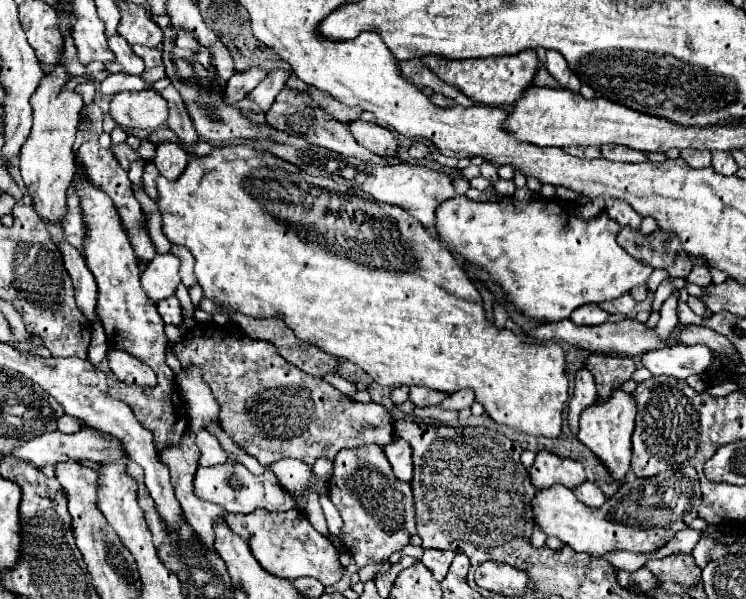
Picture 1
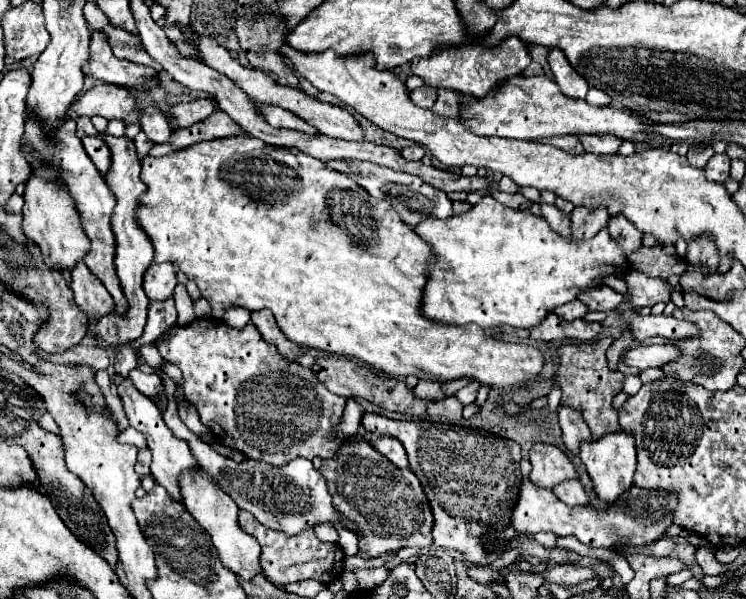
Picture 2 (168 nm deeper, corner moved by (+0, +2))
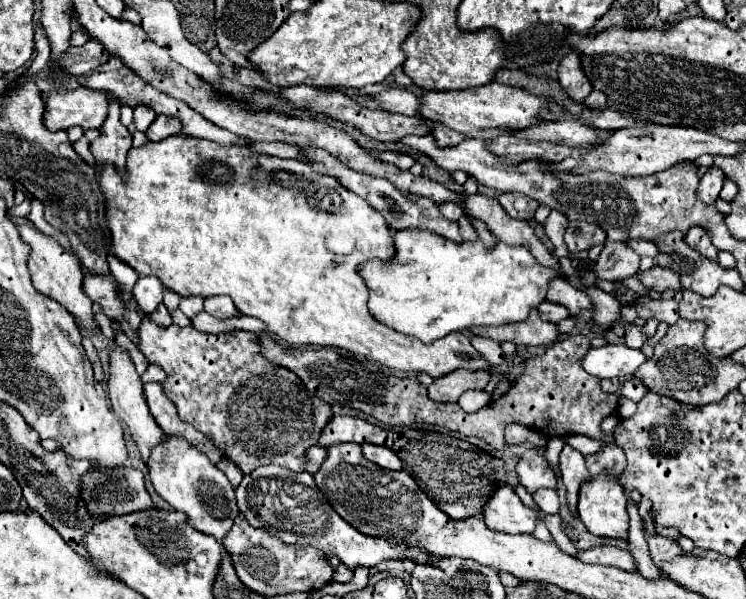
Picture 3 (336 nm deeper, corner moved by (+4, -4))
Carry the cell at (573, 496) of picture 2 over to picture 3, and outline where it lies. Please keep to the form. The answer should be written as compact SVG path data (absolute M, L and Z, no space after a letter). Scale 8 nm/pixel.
M540 489L532 493L536 505L540 505L542 513L558 513L558 493L556 489Z

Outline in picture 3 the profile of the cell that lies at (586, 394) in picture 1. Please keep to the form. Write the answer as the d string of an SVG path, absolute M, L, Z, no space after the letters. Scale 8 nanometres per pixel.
M564 445L562 453L560 453L560 469L562 469L562 481L566 485L566 503L568 503L568 511L578 517L576 511L576 503L578 503L578 493L580 487L590 481L590 473L584 465L584 455L576 449L572 449L570 445Z

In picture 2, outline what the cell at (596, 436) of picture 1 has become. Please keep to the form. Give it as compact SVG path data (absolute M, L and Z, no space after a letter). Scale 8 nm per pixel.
M620 429L616 433L604 435L596 441L584 441L584 445L580 445L580 457L588 469L596 495L602 501L606 501L606 503L616 501L632 485L632 475L636 471L636 445L634 445L632 433L624 433Z

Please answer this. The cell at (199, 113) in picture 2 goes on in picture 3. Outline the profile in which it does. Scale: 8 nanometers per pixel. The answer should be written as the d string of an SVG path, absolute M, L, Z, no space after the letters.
M158 115L158 119L152 123L152 127L148 127L146 135L150 141L162 141L170 135L180 135L180 121L174 117L166 117L166 115Z

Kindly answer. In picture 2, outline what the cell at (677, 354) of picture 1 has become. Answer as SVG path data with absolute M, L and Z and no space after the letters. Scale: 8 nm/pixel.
M674 343L664 345L632 345L624 357L624 363L630 367L638 367L640 371L650 367L662 367L666 363L676 361L682 357L682 349Z

